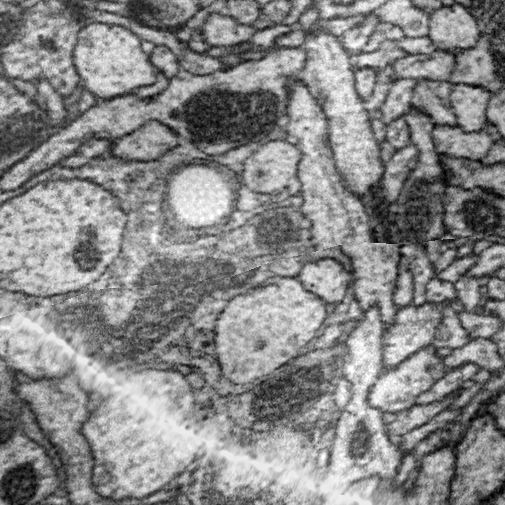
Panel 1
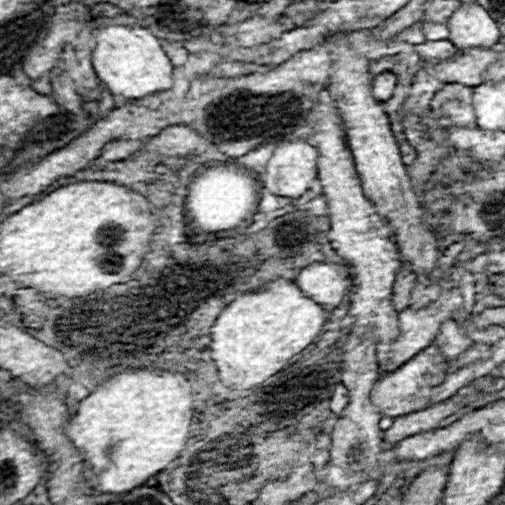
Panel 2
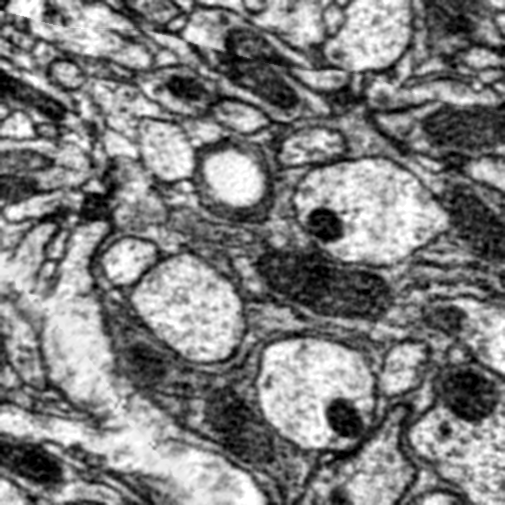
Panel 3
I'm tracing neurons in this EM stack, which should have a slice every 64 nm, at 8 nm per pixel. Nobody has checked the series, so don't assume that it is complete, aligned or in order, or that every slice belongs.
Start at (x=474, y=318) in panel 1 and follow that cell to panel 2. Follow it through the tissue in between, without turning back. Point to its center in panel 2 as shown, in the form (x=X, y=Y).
(x=490, y=336)

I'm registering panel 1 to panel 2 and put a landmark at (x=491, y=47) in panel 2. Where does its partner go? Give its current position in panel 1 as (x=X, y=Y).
(x=471, y=44)

